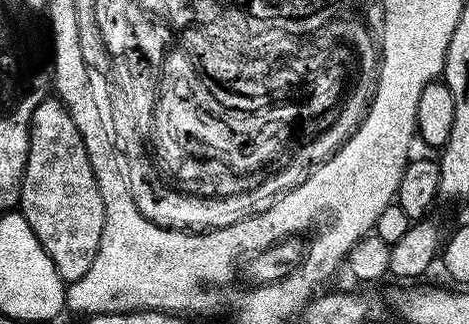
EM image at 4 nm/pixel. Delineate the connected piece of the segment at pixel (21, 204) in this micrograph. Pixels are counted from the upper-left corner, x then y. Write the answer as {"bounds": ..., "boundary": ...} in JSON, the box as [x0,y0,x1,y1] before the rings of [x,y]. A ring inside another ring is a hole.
{"bounds":[18,97,105,284],"boundary":[[[48,97],[37,105],[29,126],[31,144],[27,150],[27,164],[23,170],[23,188],[19,191],[18,210],[28,221],[36,240],[43,246],[43,251],[55,266],[65,284],[77,281],[89,273],[89,265],[93,265],[93,257],[97,257],[97,249],[103,240],[105,225],[105,205],[101,197],[101,189],[93,177],[93,165],[89,165],[89,157],[85,153],[85,141],[73,125],[73,117],[69,117],[67,108],[58,98]]]}

